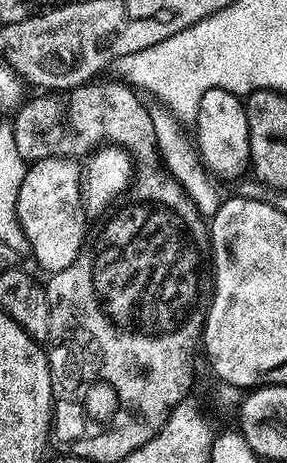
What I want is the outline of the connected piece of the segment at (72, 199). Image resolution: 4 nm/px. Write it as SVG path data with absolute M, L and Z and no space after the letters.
M45 157L43 160L37 160L32 163L25 174L25 182L21 182L21 194L17 194L17 218L21 222L21 230L25 230L25 238L29 238L29 246L31 247L31 256L36 260L41 267L44 268L47 274L52 274L65 269L75 258L84 241L88 239L89 231L87 232L87 216L83 213L85 209L85 184L81 179L81 168L76 161L69 157Z

